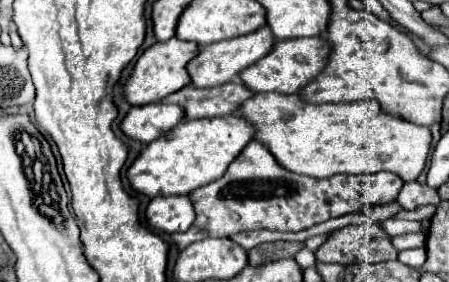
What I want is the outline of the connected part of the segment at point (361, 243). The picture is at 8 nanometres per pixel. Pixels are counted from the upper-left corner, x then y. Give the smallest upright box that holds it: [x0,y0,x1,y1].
[316,221,396,265]

